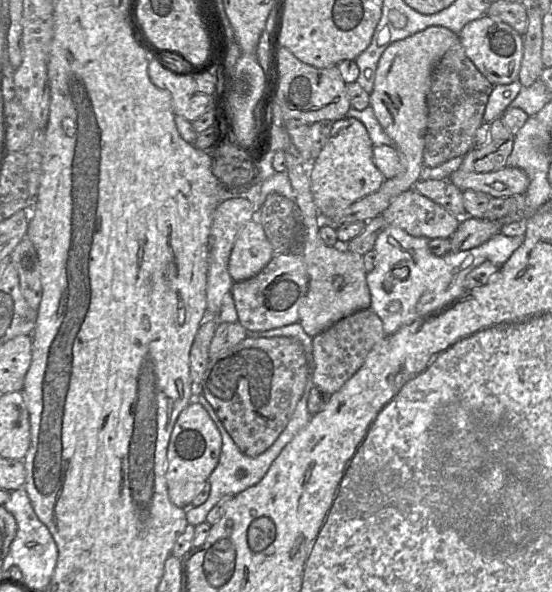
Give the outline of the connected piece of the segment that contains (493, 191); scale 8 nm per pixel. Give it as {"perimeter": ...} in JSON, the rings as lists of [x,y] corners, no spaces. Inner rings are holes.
{"perimeter":[[[510,166],[491,172],[467,172],[458,169],[448,180],[462,191],[483,192],[493,198],[525,194],[529,185],[527,174]]]}

